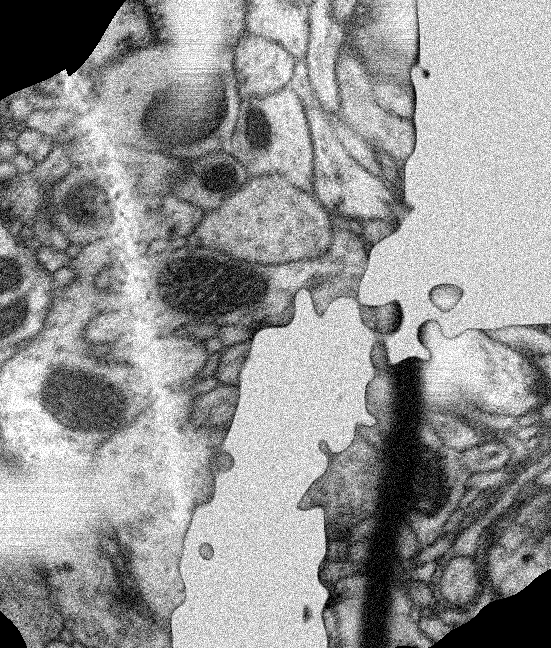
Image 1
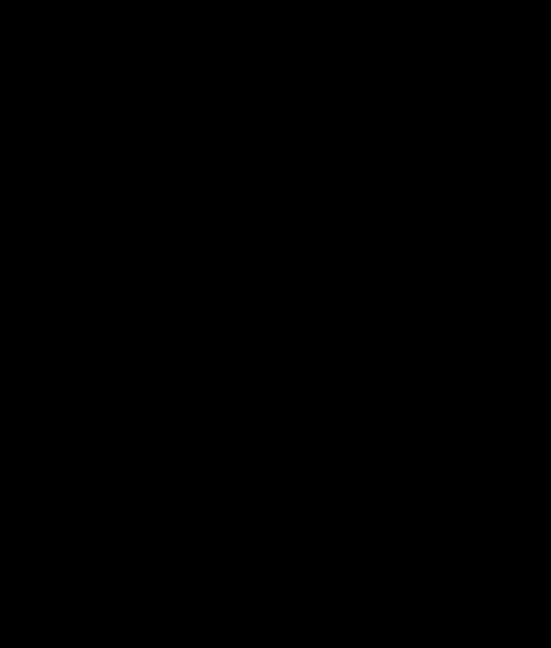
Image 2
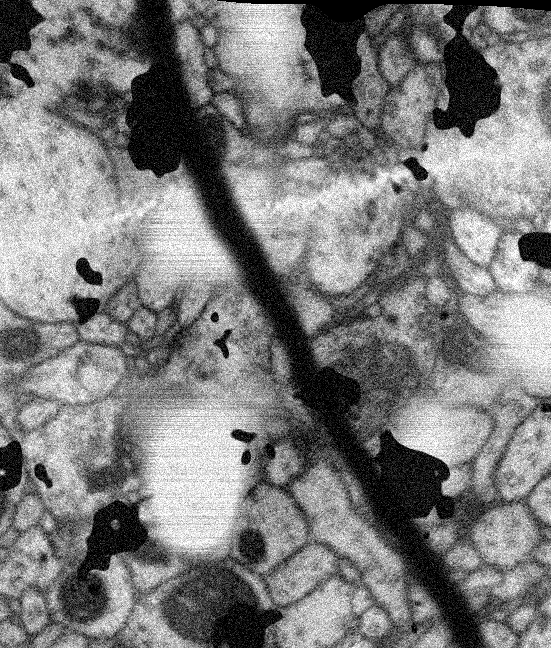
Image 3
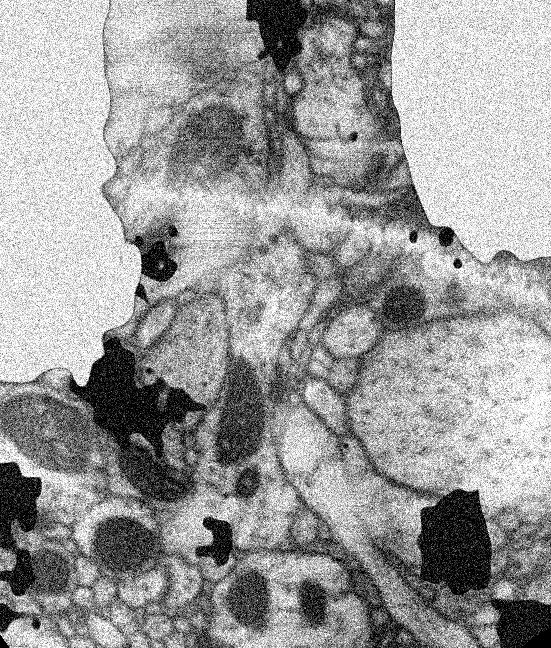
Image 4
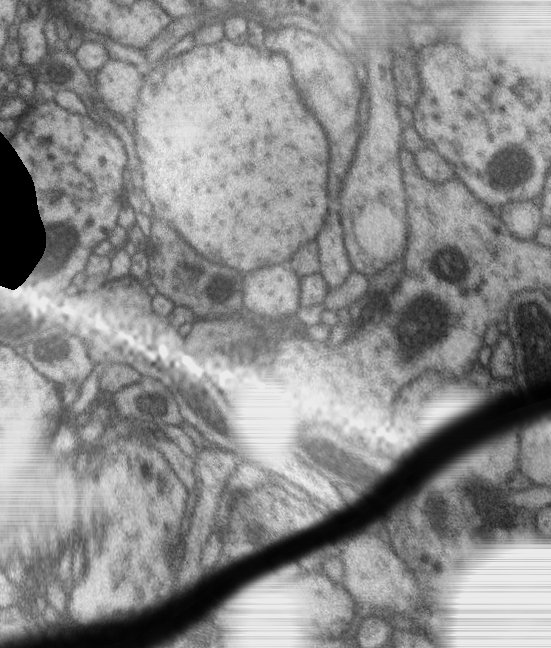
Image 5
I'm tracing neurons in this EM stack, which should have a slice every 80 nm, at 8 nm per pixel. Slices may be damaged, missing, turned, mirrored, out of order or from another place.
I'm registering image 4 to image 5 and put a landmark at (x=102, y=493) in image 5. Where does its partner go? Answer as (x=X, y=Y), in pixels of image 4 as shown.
(x=357, y=89)

